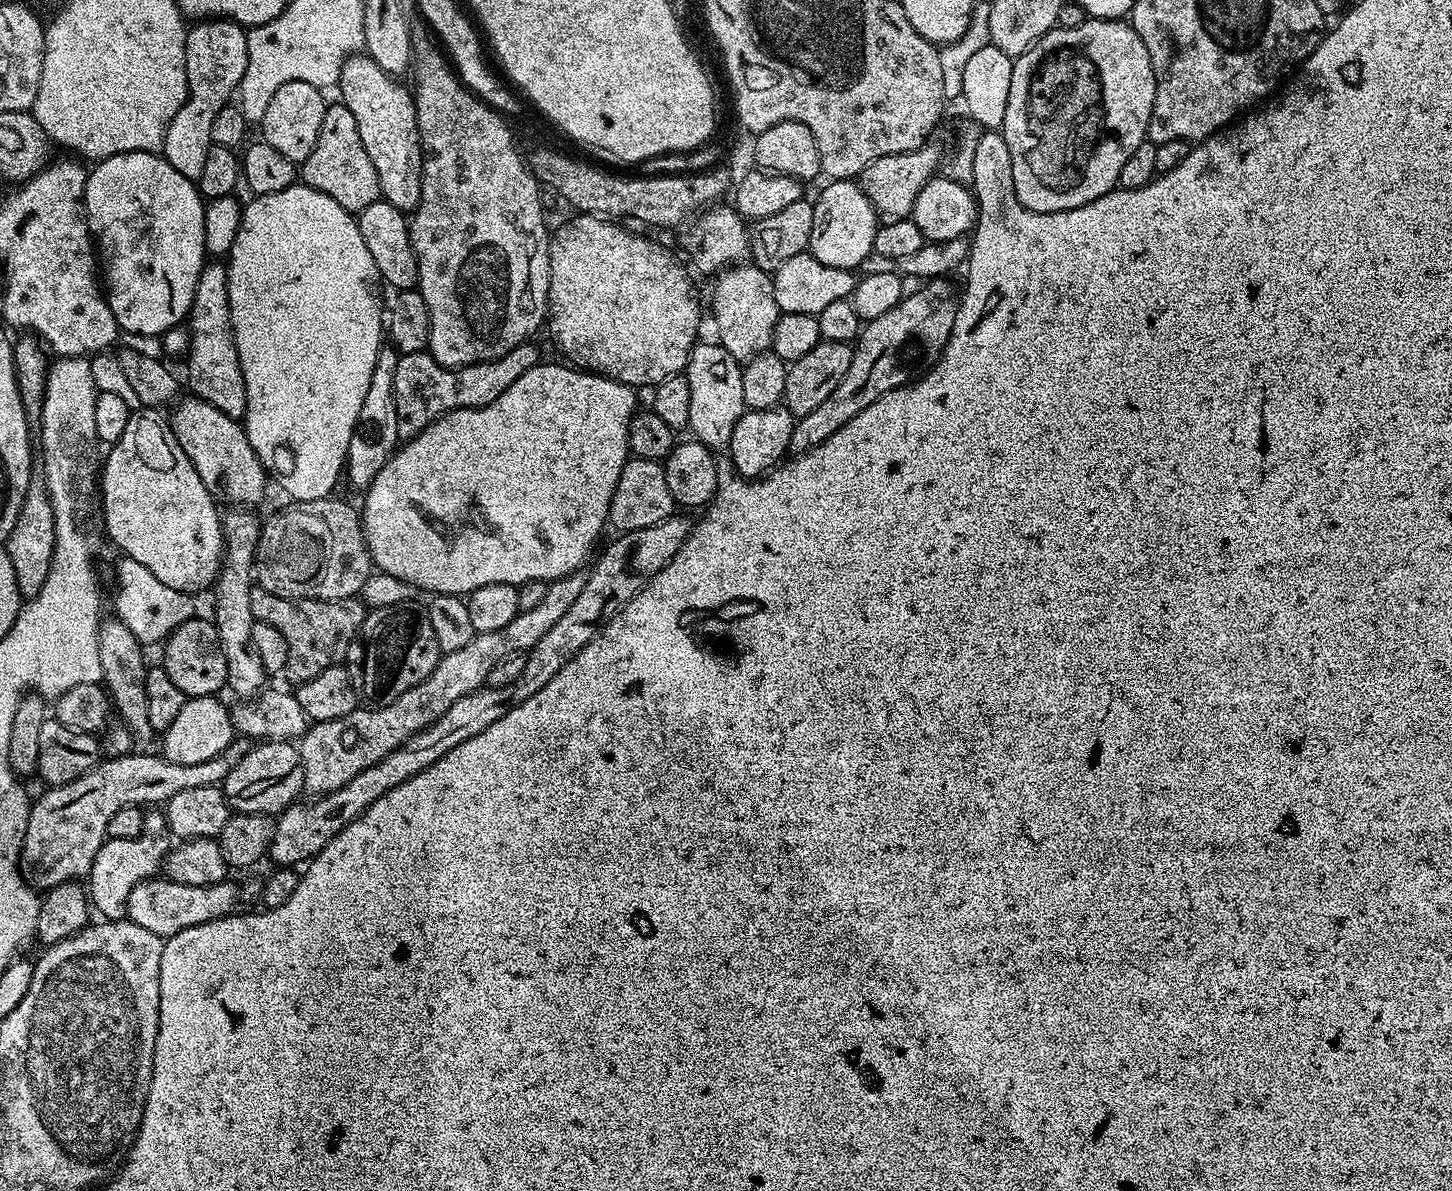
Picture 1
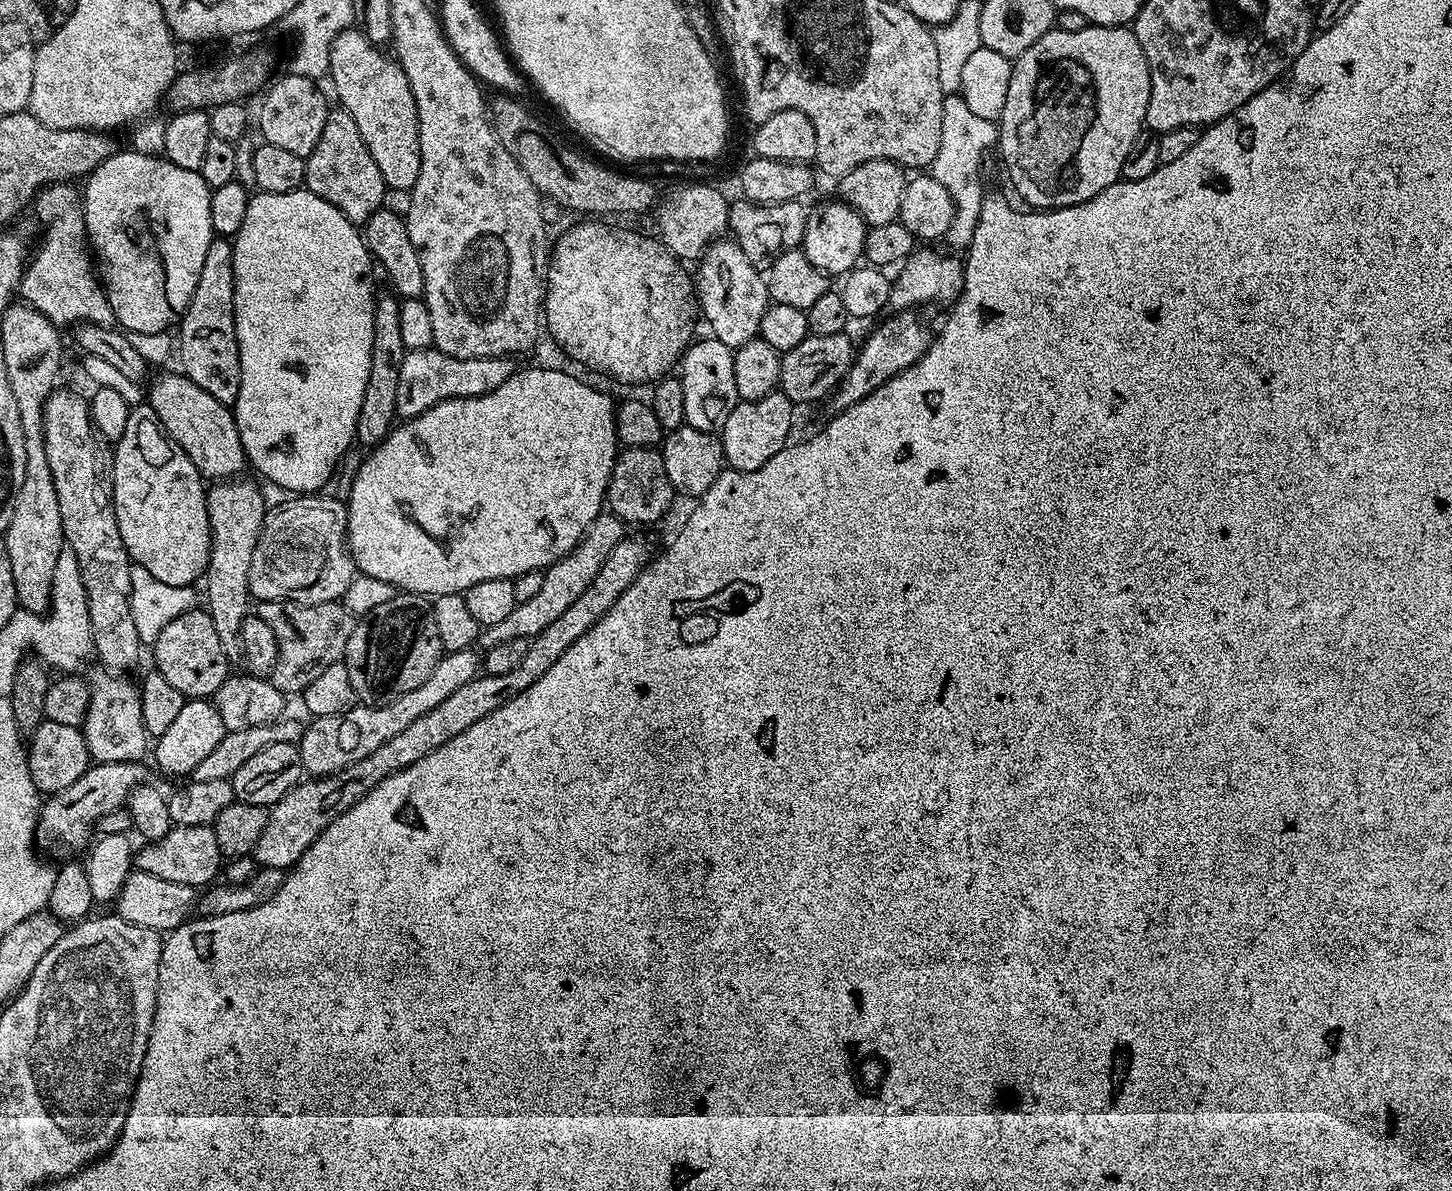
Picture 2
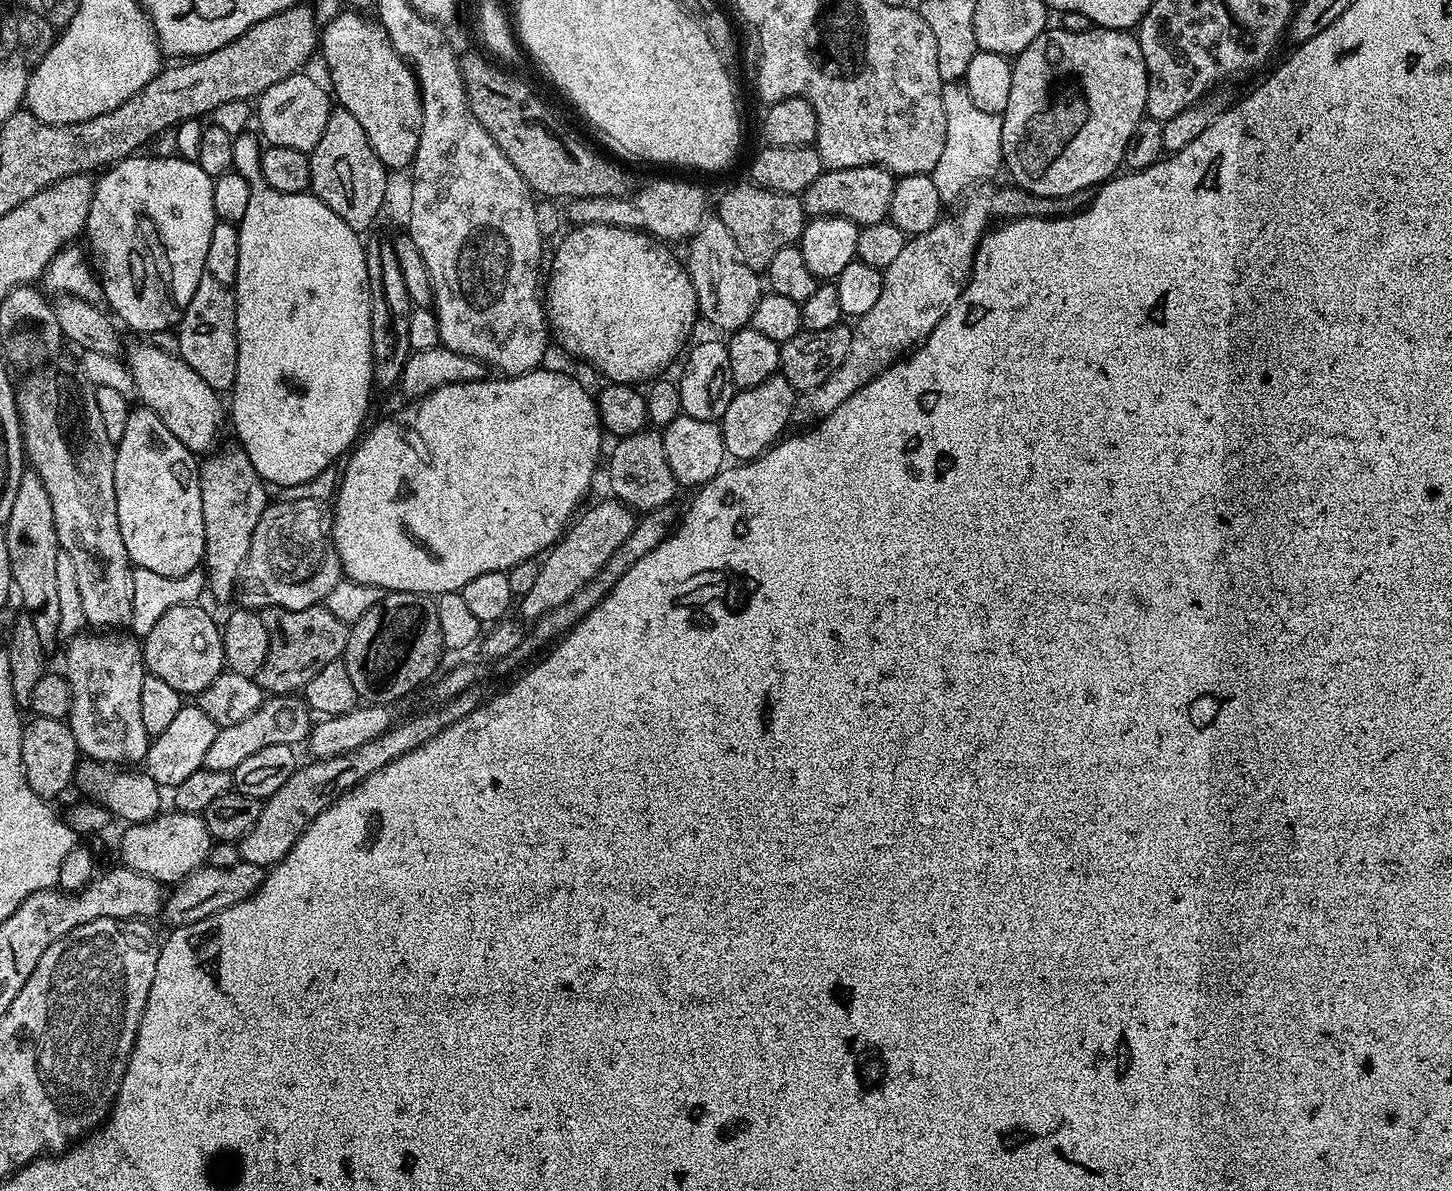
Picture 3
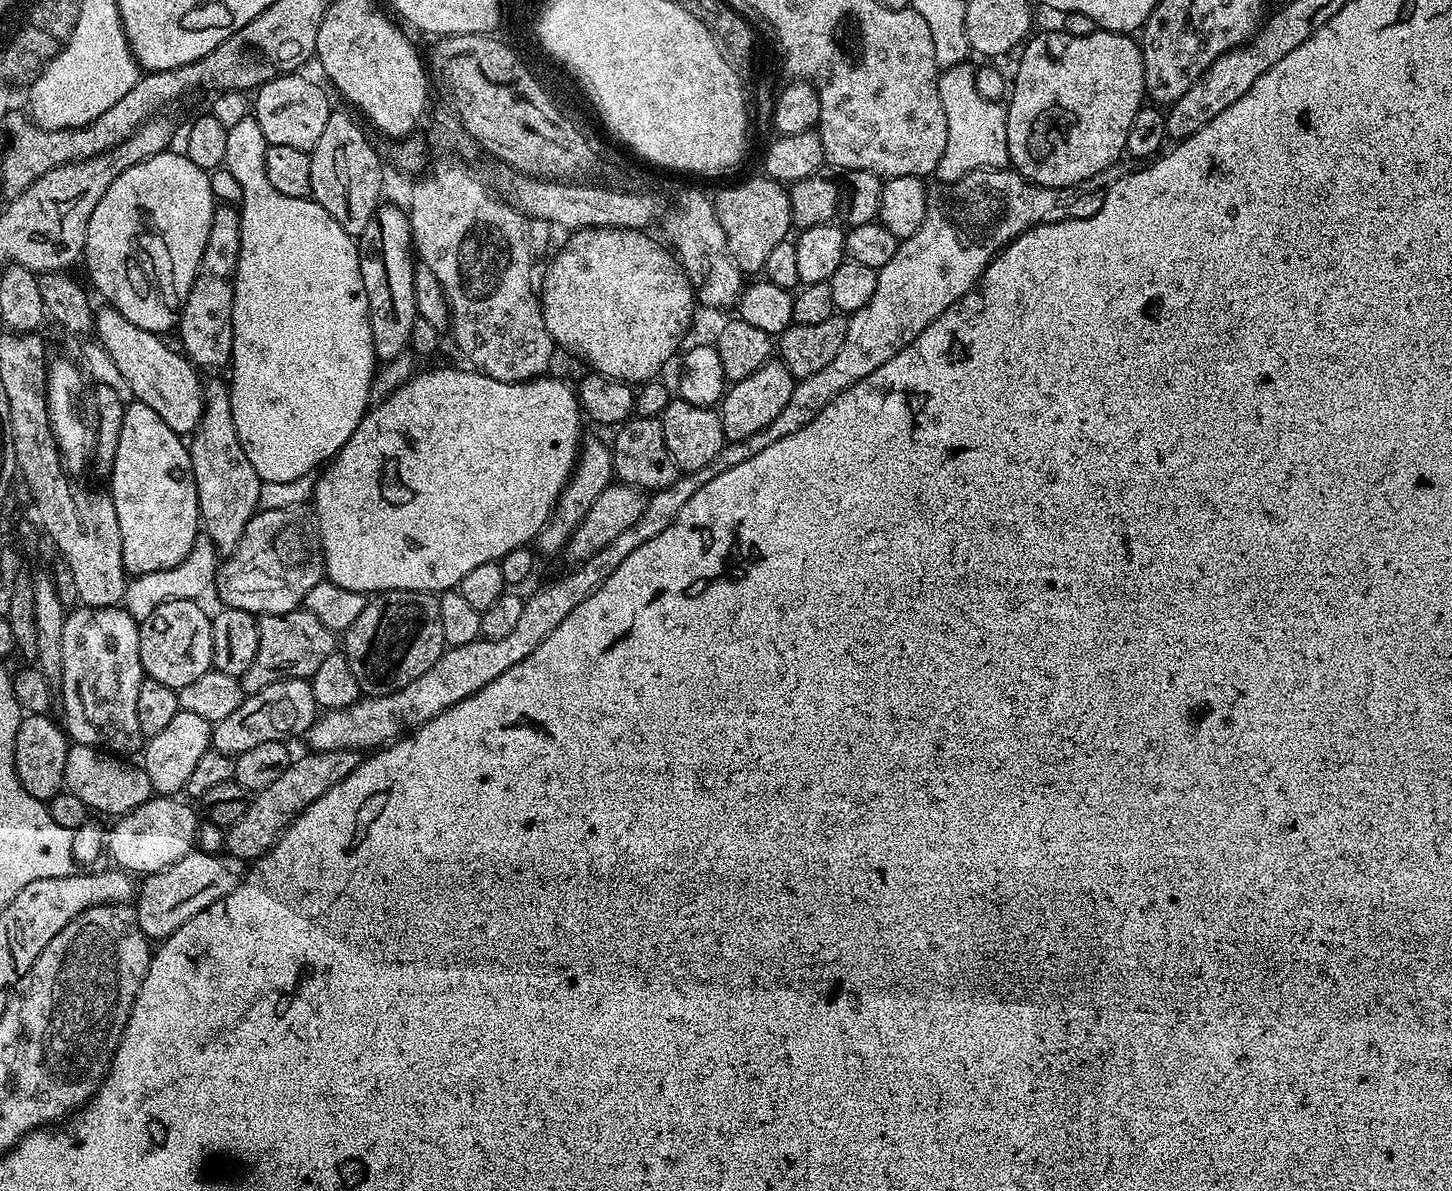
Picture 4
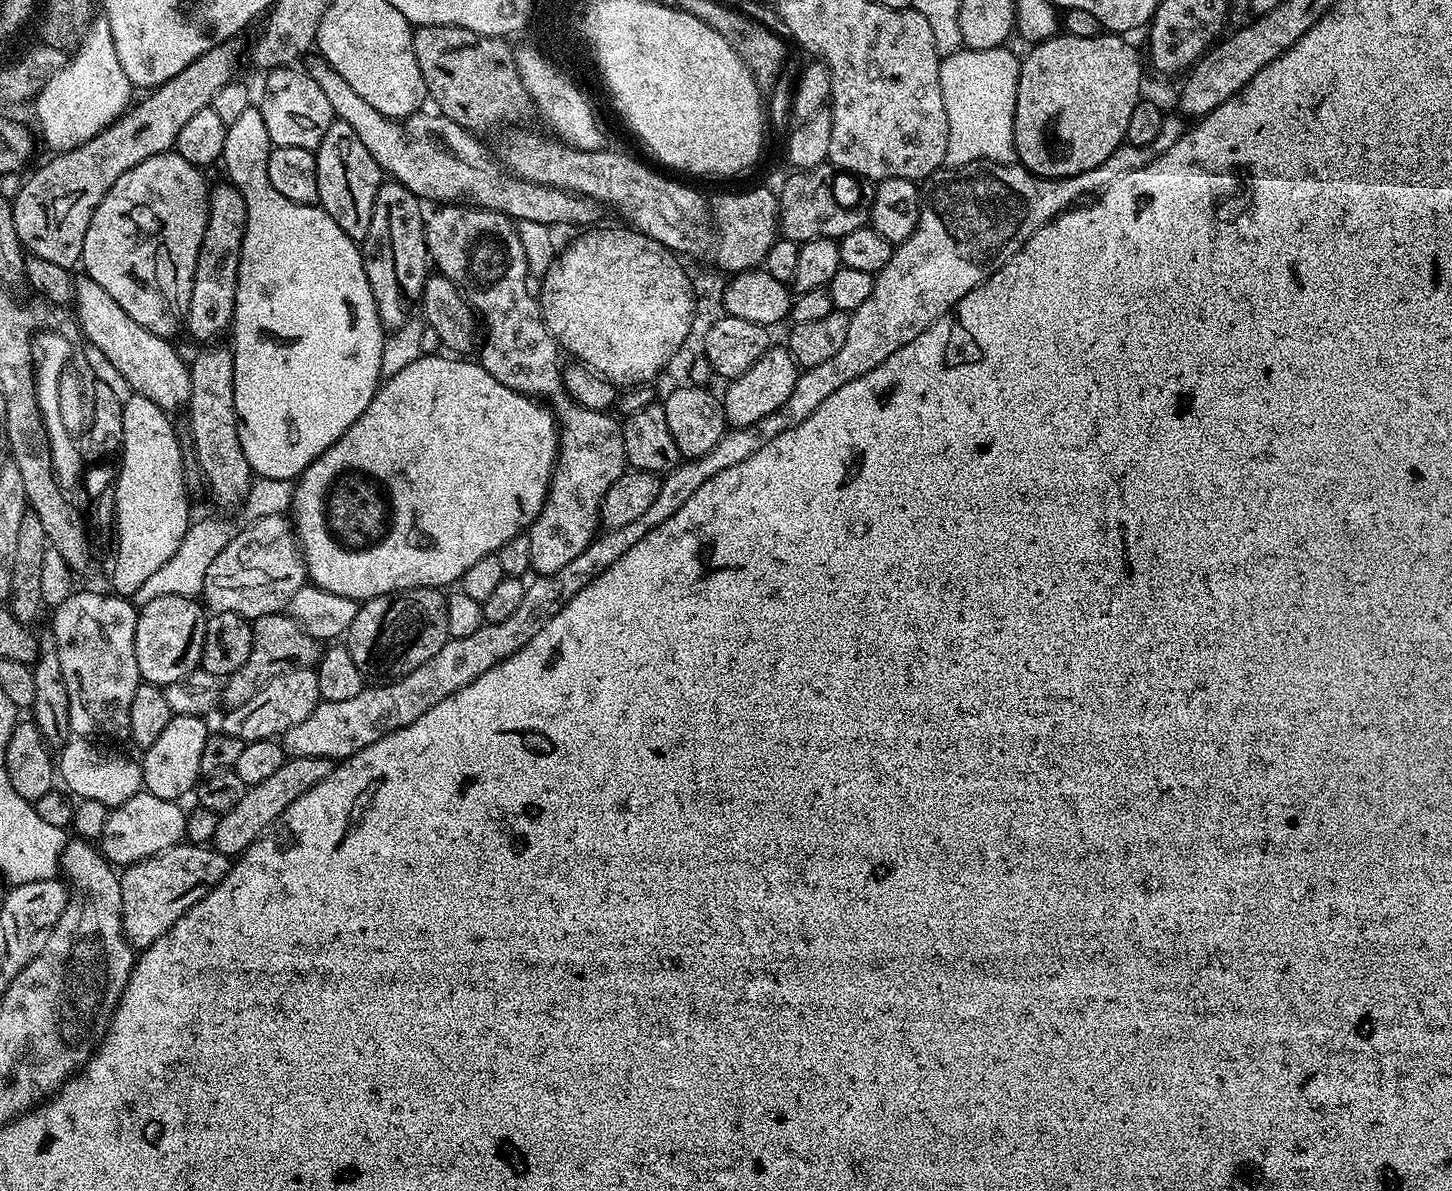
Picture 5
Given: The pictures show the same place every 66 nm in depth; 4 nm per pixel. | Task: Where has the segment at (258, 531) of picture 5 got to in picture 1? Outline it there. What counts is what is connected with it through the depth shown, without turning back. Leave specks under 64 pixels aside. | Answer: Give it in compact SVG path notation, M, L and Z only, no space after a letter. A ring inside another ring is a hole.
M305 500L289 503L289 508L273 514L263 521L260 541L256 547L254 580L270 594L278 594L287 600L338 600L347 601L363 593L364 584L374 571L372 556L364 540L364 525L356 512L344 500Z

